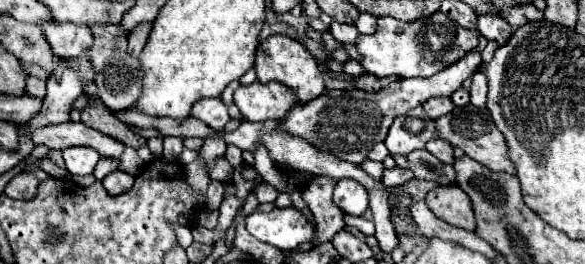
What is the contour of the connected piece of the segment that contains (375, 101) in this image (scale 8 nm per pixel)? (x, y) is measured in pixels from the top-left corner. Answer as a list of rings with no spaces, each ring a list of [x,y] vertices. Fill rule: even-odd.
[[[474,48],[470,54],[460,58],[454,66],[430,76],[430,78],[402,78],[398,82],[388,84],[378,92],[364,92],[364,90],[326,90],[322,96],[308,104],[296,104],[278,128],[292,136],[300,136],[312,146],[322,152],[330,152],[340,160],[348,160],[354,164],[362,164],[368,158],[370,146],[384,142],[386,132],[392,120],[408,110],[424,104],[430,98],[438,96],[452,96],[466,78],[472,78],[482,64],[480,52]]]

